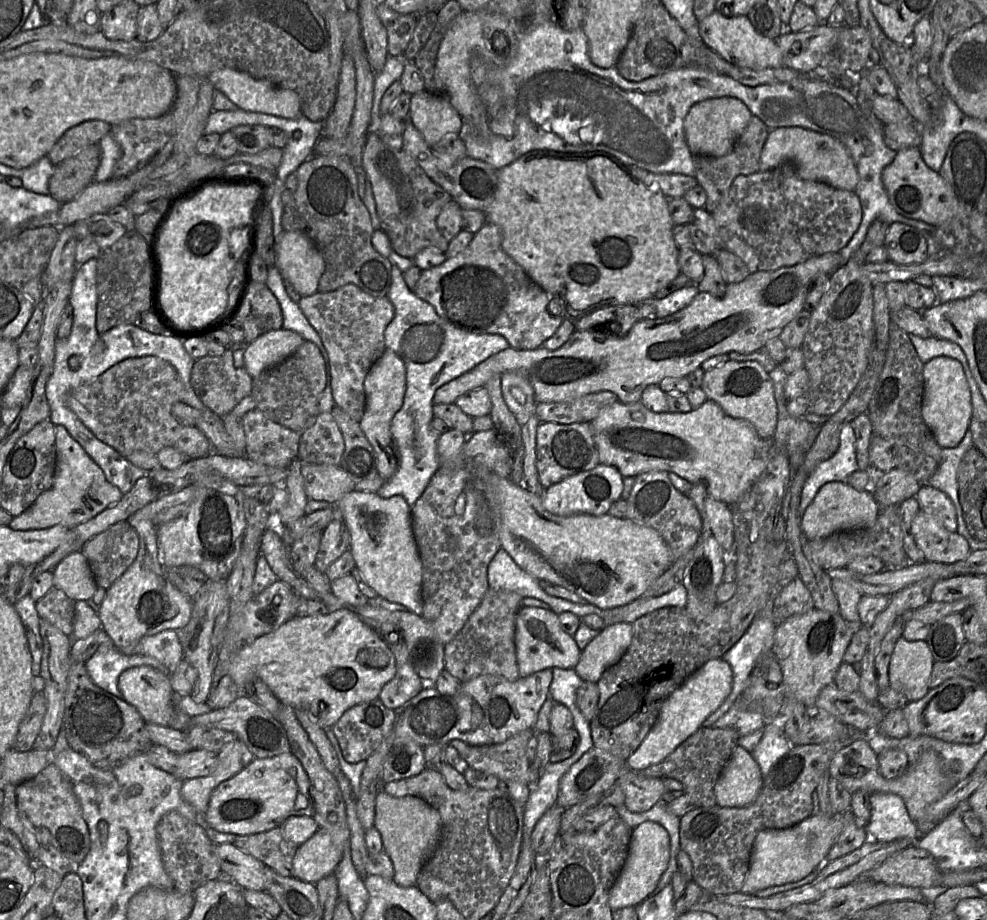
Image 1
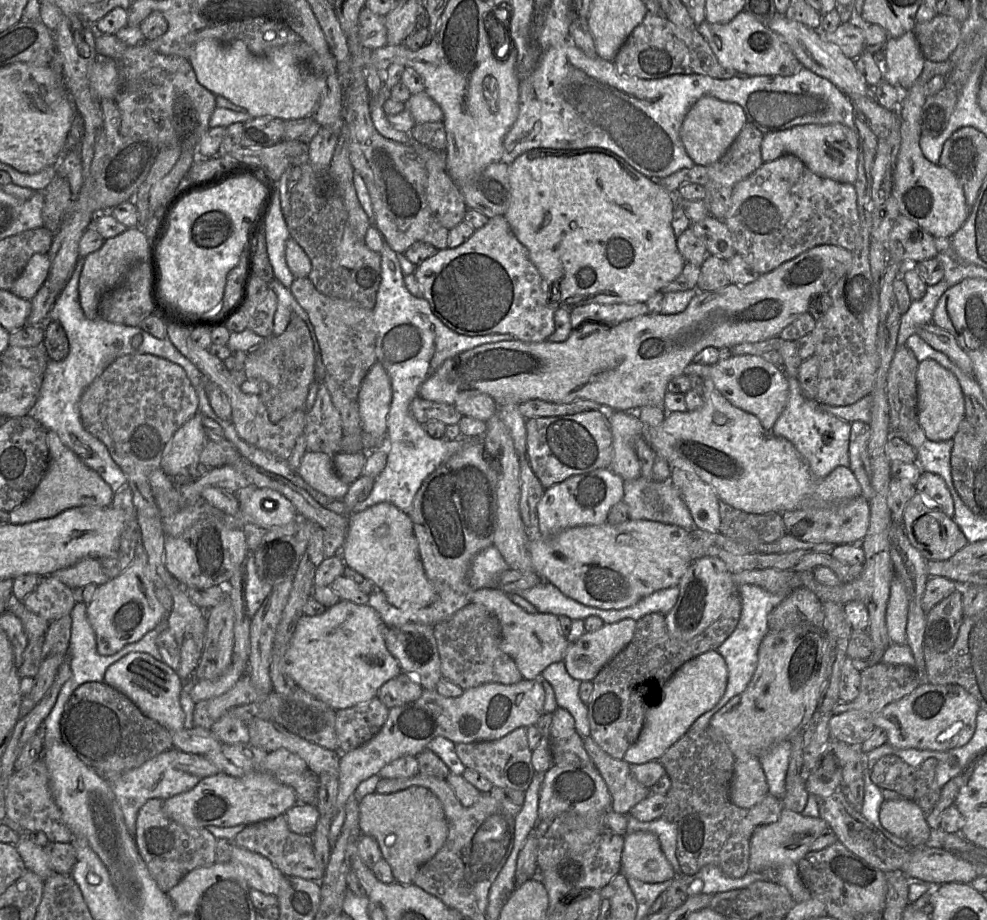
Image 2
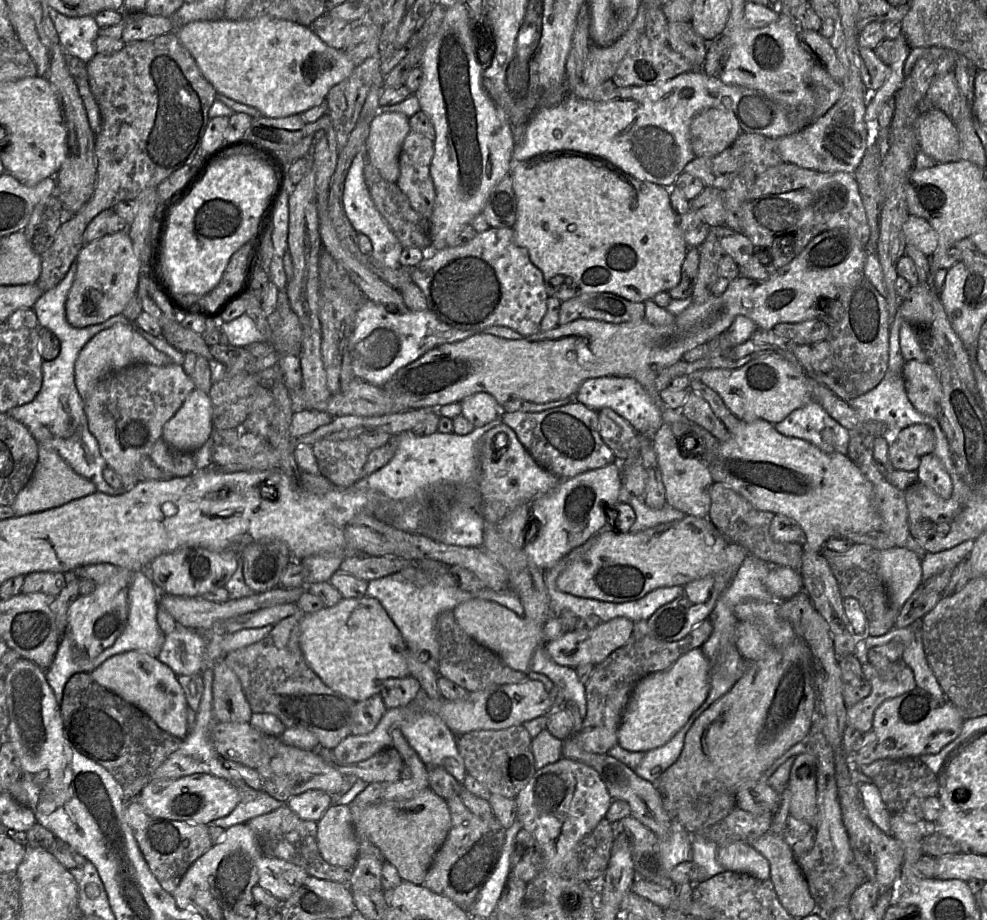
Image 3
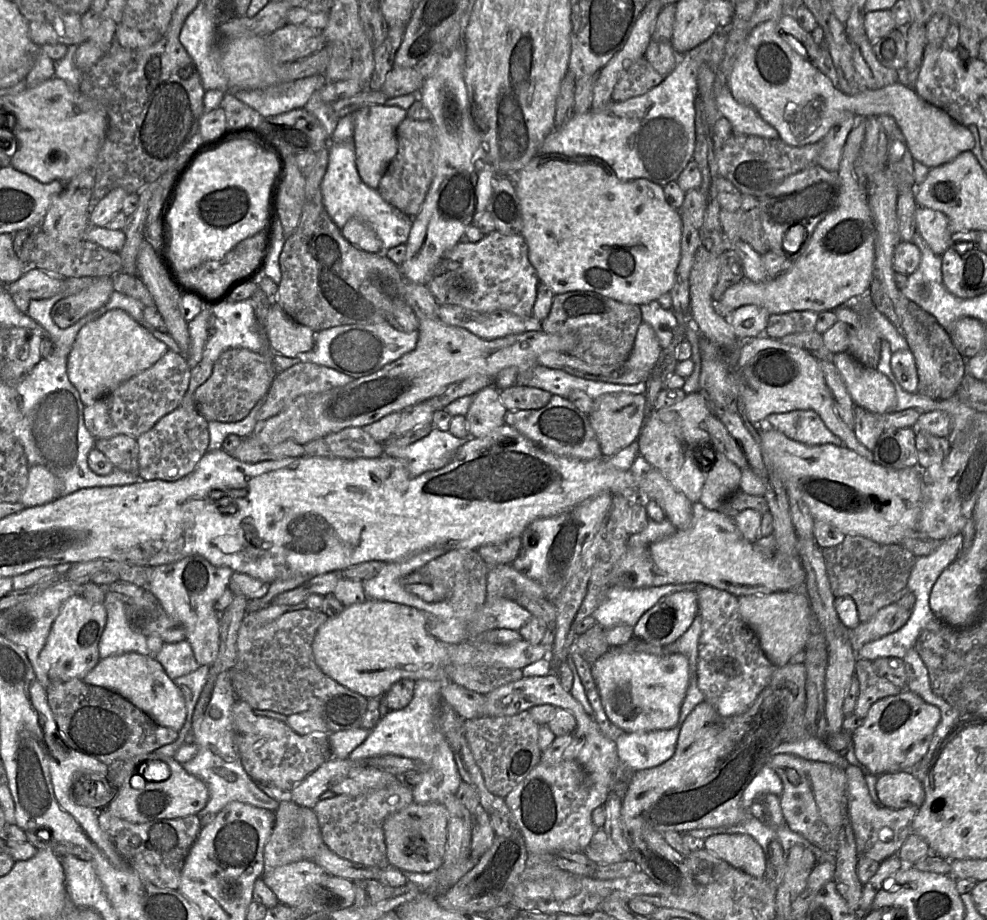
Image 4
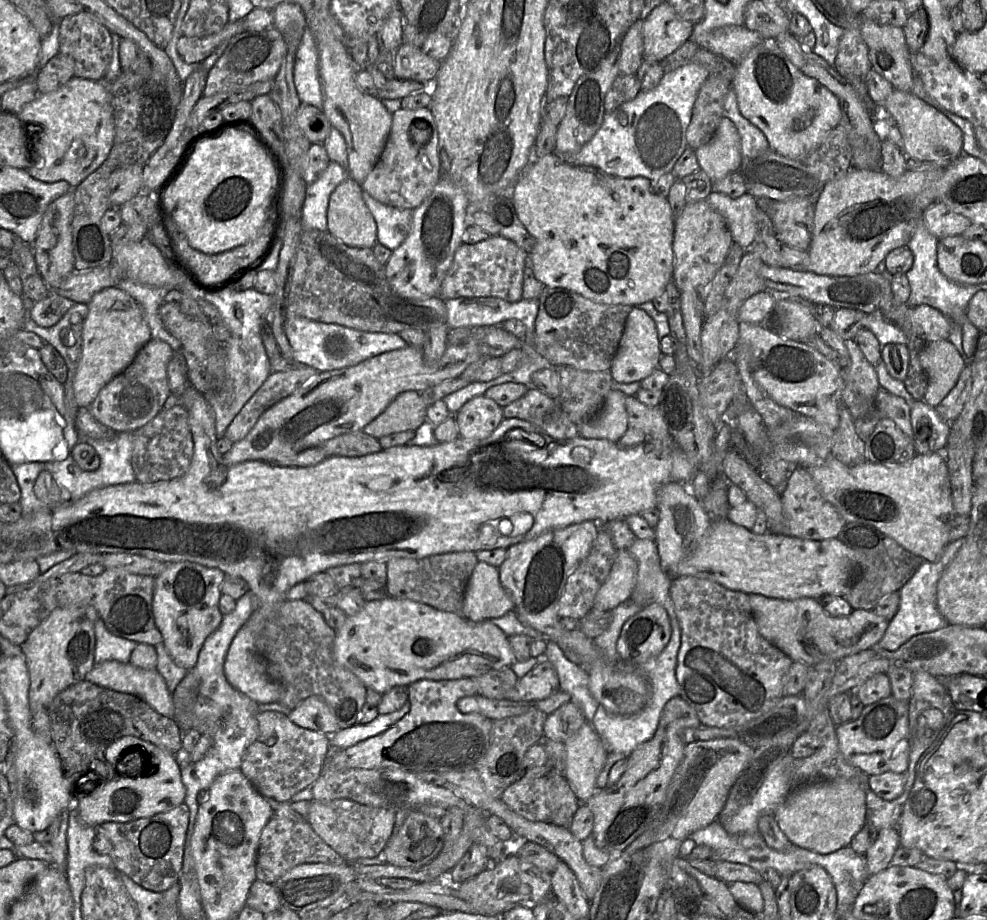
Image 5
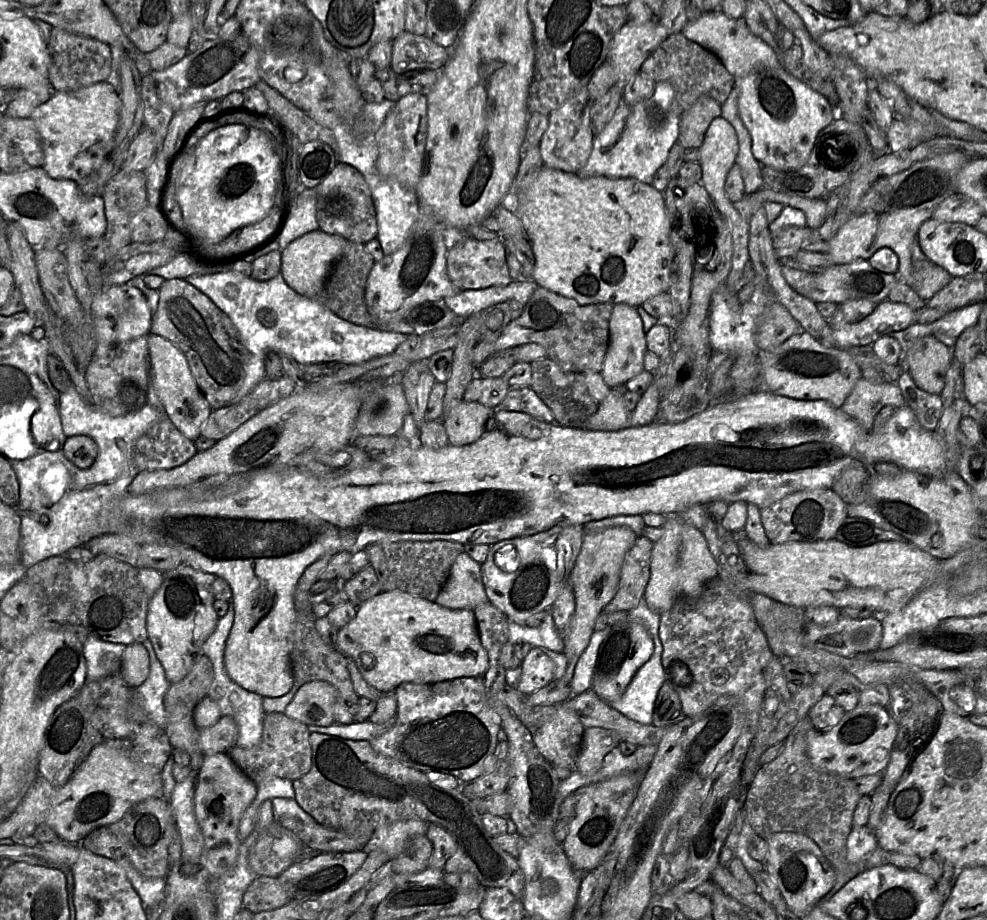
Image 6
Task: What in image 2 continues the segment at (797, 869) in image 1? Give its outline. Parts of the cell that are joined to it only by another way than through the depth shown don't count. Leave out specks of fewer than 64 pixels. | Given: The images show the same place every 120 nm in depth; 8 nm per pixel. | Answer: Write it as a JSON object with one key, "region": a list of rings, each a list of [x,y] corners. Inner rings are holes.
{"region":[[[783,809],[776,822],[759,826],[754,830],[750,840],[749,872],[759,873],[767,869],[776,869],[782,864],[798,864],[811,851],[813,842],[828,830],[828,824],[819,816],[804,816]]]}

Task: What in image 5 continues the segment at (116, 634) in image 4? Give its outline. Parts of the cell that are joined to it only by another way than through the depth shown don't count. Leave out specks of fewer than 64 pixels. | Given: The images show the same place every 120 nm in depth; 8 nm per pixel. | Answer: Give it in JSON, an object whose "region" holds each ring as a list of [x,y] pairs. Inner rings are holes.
{"region":[[[97,613],[94,622],[95,631],[95,652],[94,664],[98,665],[105,661],[117,661],[128,663],[132,651],[137,646],[137,642],[113,635],[108,631],[104,622]]]}

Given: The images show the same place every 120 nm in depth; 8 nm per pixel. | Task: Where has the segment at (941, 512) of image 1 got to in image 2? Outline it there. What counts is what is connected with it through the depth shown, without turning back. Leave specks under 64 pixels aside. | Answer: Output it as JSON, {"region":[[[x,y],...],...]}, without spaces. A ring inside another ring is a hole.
{"region":[[[921,471],[915,488],[916,493],[929,502],[929,505],[939,507],[948,517],[953,518],[955,511],[952,496],[946,483],[940,476]]]}

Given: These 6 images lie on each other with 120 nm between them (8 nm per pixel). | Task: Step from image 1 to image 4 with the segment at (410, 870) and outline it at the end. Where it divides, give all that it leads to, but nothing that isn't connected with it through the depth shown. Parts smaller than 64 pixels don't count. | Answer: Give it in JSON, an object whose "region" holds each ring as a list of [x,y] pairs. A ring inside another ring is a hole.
{"region":[[[410,803],[389,816],[383,824],[387,860],[390,866],[402,872],[428,873],[437,871],[446,851],[448,840],[448,813],[442,803]]]}

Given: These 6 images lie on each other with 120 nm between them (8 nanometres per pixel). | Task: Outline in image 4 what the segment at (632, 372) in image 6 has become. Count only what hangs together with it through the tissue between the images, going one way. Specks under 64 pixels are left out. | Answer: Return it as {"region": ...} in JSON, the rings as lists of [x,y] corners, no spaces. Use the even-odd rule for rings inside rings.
{"region":[[[642,321],[639,325],[633,349],[627,358],[627,363],[635,369],[653,369],[662,353],[653,328]]]}

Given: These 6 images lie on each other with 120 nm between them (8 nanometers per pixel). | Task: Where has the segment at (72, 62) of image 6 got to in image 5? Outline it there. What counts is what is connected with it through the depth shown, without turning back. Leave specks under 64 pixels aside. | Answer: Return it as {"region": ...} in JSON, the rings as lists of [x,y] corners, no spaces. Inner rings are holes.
{"region":[[[87,12],[67,16],[58,22],[59,54],[74,60],[74,77],[102,81],[112,58],[112,33],[94,16]]]}

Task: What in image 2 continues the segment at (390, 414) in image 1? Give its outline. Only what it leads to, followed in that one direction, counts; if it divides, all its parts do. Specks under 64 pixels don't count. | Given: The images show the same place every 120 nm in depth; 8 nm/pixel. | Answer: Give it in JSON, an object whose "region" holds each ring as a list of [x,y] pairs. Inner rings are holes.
{"region":[[[376,361],[361,383],[358,404],[362,430],[377,440],[386,439],[391,402],[390,377],[384,366]]]}

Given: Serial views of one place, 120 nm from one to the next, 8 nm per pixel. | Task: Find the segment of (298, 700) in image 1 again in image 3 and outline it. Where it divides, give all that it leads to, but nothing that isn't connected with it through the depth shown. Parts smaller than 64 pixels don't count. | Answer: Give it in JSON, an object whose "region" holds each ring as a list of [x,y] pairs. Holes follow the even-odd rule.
{"region":[[[369,596],[343,598],[333,607],[306,614],[300,646],[312,671],[331,689],[356,702],[379,694],[385,680],[410,675],[405,640],[381,603]]]}

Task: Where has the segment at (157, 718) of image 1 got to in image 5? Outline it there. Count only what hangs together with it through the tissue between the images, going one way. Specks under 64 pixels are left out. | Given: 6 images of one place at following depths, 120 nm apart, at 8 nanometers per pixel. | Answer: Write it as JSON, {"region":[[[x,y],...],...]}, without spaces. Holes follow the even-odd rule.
{"region":[[[105,661],[94,665],[84,680],[117,692],[135,695],[159,714],[174,717],[172,693],[156,669],[145,670],[130,663]]]}

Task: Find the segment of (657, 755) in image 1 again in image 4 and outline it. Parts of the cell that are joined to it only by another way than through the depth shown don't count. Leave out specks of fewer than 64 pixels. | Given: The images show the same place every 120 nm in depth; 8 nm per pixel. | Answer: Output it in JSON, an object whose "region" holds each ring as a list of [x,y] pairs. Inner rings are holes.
{"region":[[[611,647],[591,664],[591,675],[608,720],[623,732],[649,732],[674,728],[691,679],[684,654],[657,656]]]}

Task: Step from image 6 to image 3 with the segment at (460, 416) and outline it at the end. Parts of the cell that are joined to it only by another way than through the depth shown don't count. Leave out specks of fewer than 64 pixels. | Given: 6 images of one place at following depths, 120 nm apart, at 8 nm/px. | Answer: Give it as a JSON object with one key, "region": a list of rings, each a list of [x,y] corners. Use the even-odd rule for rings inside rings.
{"region":[[[486,392],[473,394],[460,402],[462,414],[475,428],[481,428],[498,418],[503,409],[497,400]]]}

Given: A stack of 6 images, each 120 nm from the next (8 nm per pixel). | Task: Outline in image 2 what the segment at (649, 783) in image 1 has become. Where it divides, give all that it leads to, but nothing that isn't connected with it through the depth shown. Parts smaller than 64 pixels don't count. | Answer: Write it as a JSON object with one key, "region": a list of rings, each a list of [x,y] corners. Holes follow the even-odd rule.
{"region":[[[591,736],[583,738],[583,746],[608,786],[612,796],[611,810],[626,815],[651,794],[650,789],[635,778],[624,759],[607,754]]]}

